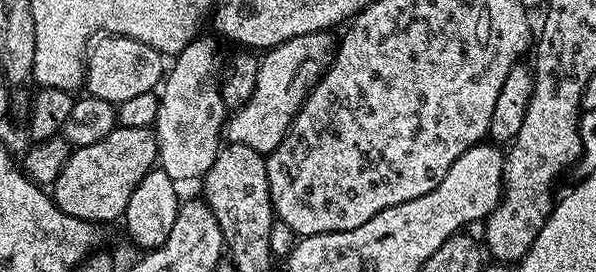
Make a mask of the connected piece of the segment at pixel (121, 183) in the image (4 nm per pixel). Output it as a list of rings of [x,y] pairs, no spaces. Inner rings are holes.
[[[116,127],[111,133],[105,135],[100,142],[81,146],[72,152],[71,158],[65,163],[61,175],[57,175],[53,186],[55,205],[65,215],[73,215],[77,219],[96,223],[104,223],[103,221],[118,222],[129,203],[129,195],[133,195],[133,187],[137,187],[137,183],[141,183],[141,179],[145,179],[149,170],[156,168],[158,159],[159,148],[151,129]]]

